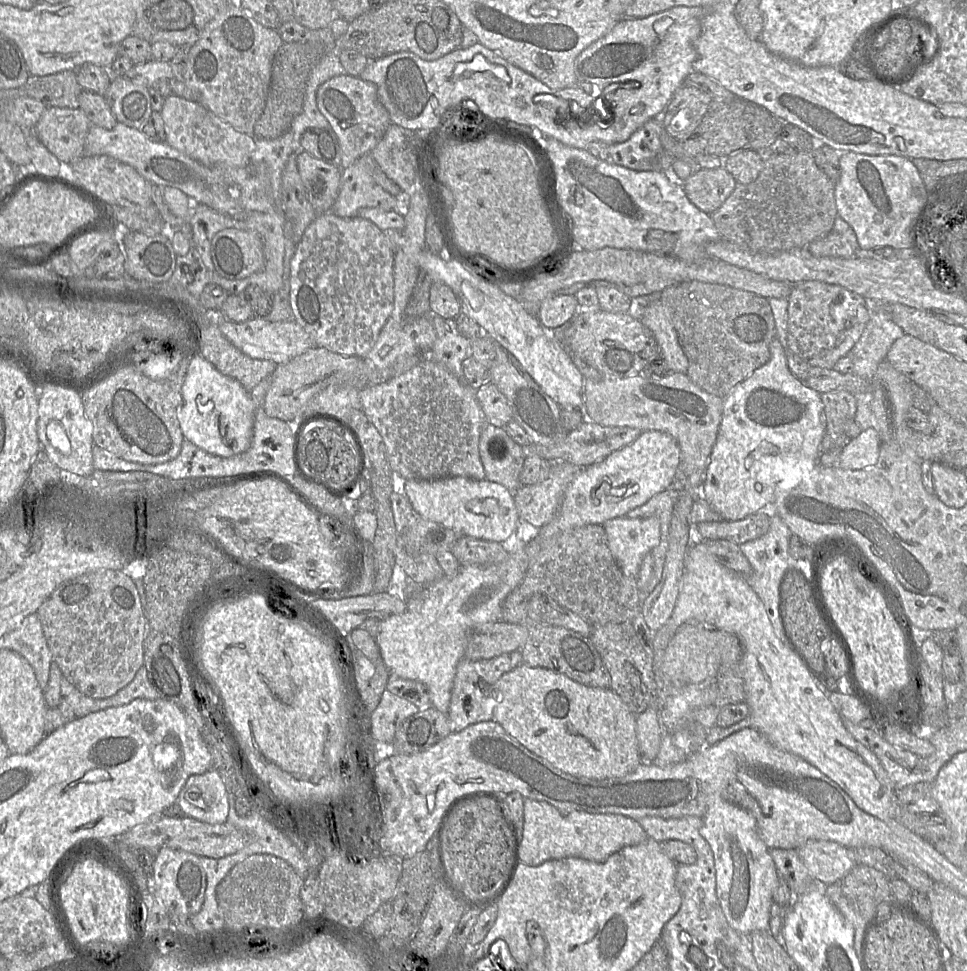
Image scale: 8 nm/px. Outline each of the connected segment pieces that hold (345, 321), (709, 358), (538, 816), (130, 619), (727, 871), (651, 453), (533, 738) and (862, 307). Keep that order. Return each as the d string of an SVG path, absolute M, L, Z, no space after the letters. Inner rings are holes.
M318 214L306 228L290 262L290 305L295 320L319 347L344 356L366 357L375 345L394 306L394 251L385 233L361 217Z
M689 281L666 287L659 293L659 300L668 312L688 359L686 374L702 390L725 397L737 384L769 361L770 344L777 336L777 329L769 302L762 296L721 284Z
M524 798L524 824L518 843L519 861L532 867L564 858L581 858L601 863L621 849L641 844L647 838L647 833L637 821L623 815L582 811L562 814L546 802Z
M122 570L86 573L61 583L36 612L62 674L91 698L108 698L127 686L143 666L146 617L134 581Z
M712 797L702 821L703 825L699 832L713 853L716 895L728 924L745 937L749 937L754 931L767 931L770 909L773 903L773 893L779 885L780 879L769 853L769 848L758 835L754 817L746 810L721 797Z
M657 430L642 431L631 444L613 451L604 459L582 469L568 484L559 510L554 518L541 527L538 536L551 537L558 533L578 528L588 524L601 524L609 519L625 516L627 512L637 507L657 493L671 487L680 464L680 448L670 434Z
M521 664L495 683L493 697L497 705L492 720L528 750L564 773L577 778L604 780L624 777L641 764L636 716L611 689L588 687L563 674Z
M811 280L793 284L788 297L788 335L787 350L796 354L810 366L833 369L837 361L847 355L860 339L867 323L869 314L866 298L842 286Z

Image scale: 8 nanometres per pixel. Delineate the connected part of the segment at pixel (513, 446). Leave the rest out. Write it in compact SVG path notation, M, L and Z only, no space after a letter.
M488 423L479 438L479 455L485 471L485 479L499 483L510 491L520 484L525 453L503 427Z

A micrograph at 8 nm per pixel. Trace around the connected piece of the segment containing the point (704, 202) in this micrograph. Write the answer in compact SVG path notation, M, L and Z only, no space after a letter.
M722 165L693 173L684 181L683 190L693 205L711 215L726 201L736 185L734 177Z

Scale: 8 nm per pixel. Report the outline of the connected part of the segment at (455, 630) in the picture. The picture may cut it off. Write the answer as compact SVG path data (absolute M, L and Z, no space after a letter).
M509 558L489 566L461 566L454 577L443 577L436 582L417 588L407 597L407 608L401 614L391 615L379 623L376 642L390 675L417 680L428 688L431 705L448 714L452 684L459 661L464 657L471 631L480 624L499 622L506 597L524 580L527 562Z

